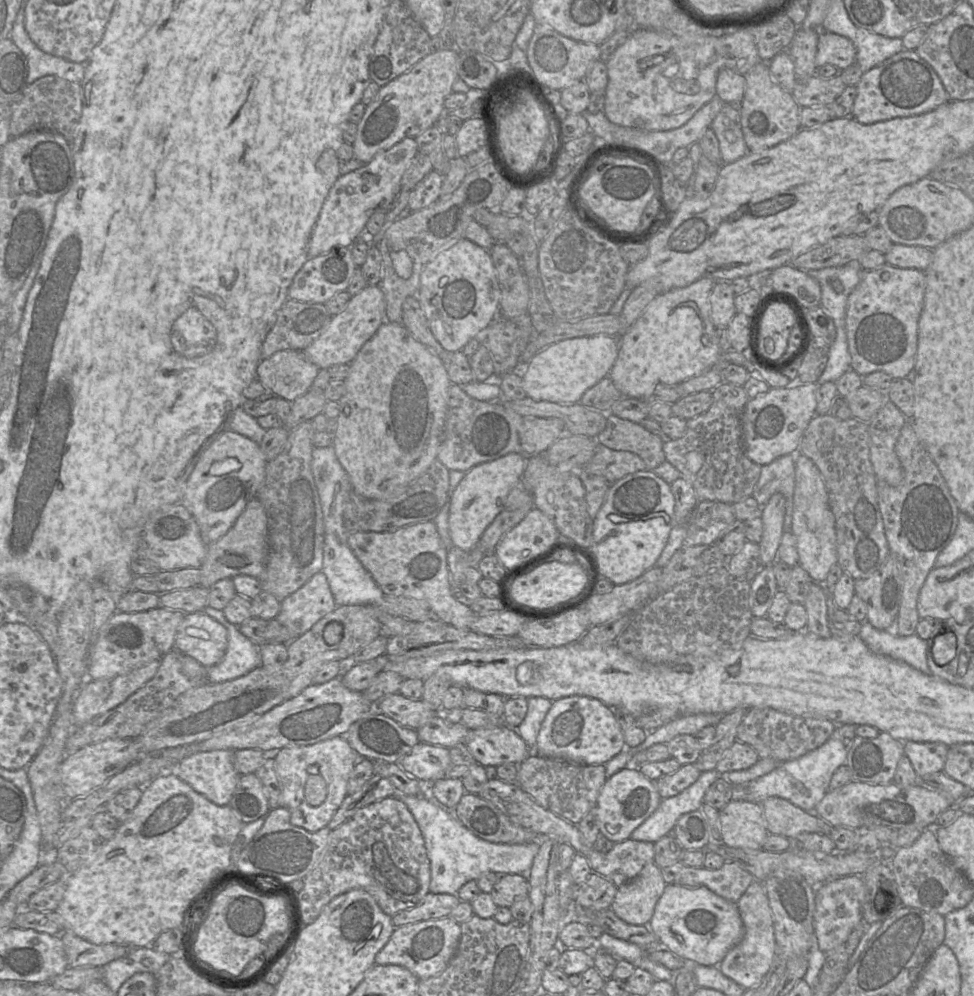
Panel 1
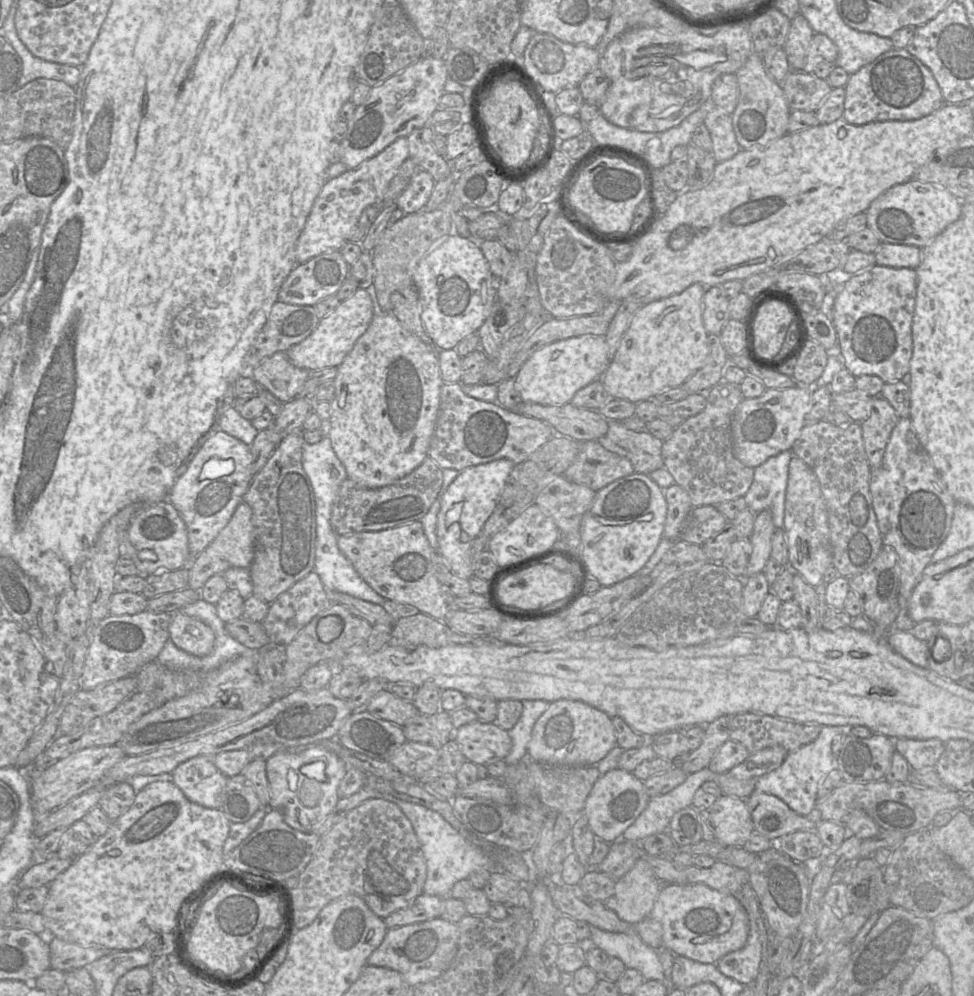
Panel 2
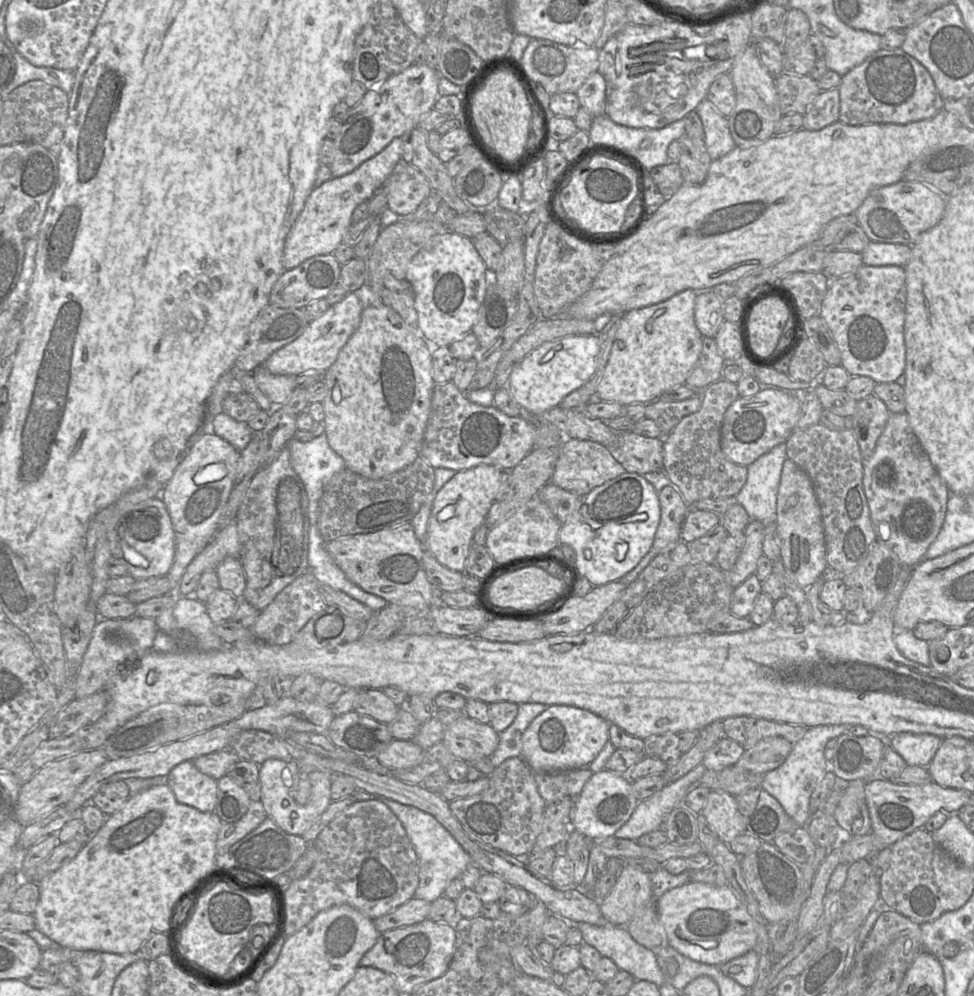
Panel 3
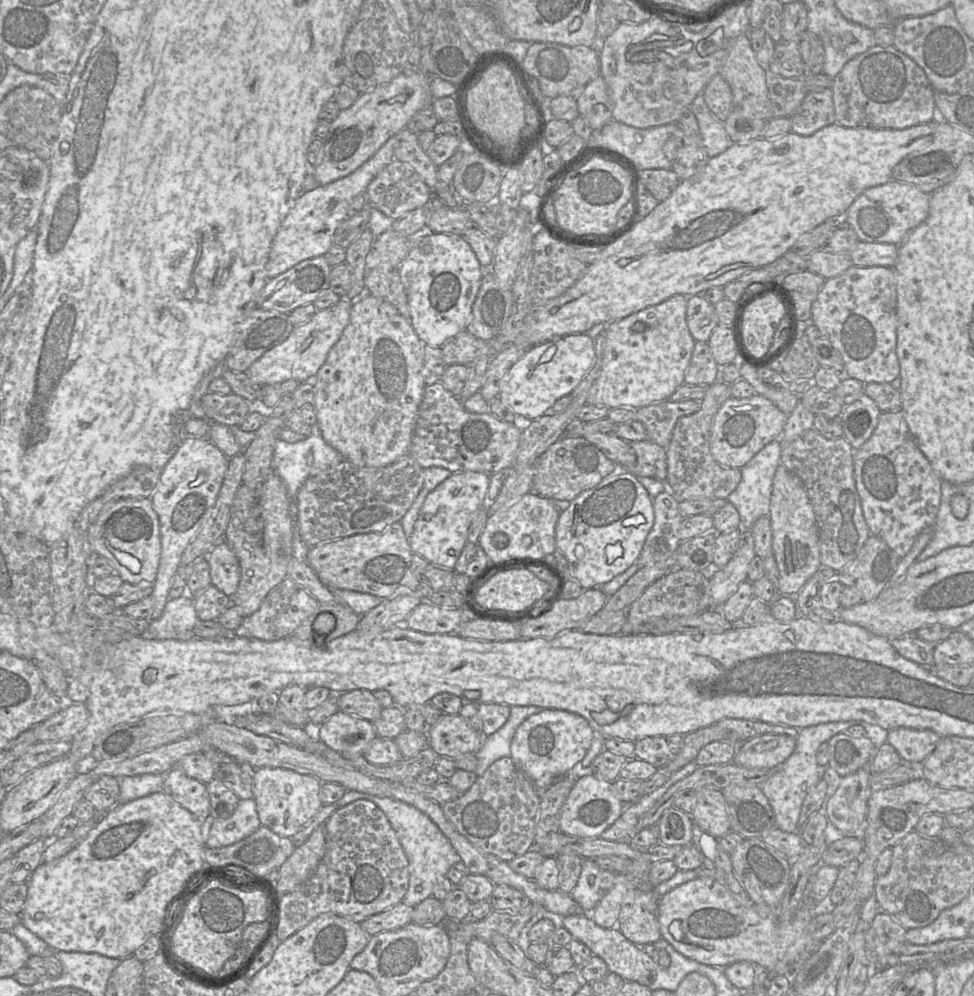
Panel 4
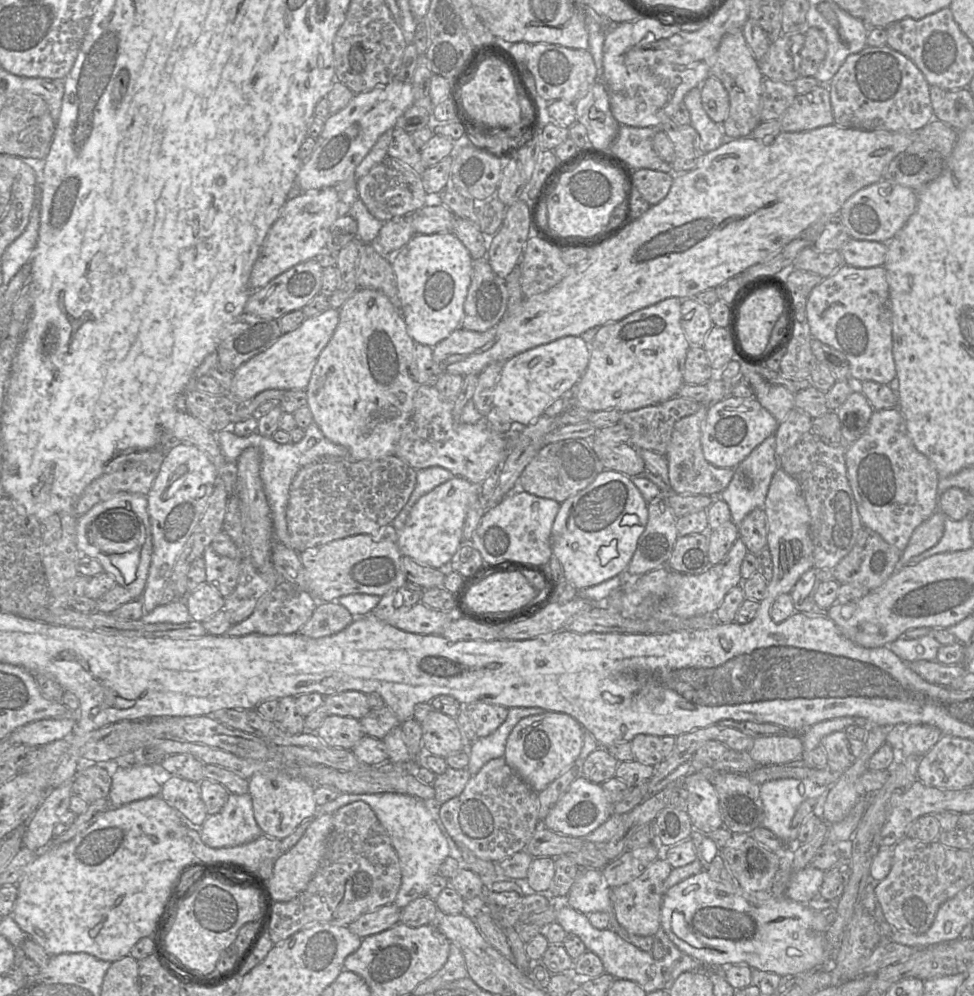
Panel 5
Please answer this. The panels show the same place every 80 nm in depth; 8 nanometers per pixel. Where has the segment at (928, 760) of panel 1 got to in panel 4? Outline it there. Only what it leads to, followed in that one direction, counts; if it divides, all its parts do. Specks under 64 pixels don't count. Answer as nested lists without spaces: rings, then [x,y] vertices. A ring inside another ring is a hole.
[[[899,727],[889,730],[887,743],[892,745],[905,763],[920,766],[934,751],[942,736],[929,729]]]

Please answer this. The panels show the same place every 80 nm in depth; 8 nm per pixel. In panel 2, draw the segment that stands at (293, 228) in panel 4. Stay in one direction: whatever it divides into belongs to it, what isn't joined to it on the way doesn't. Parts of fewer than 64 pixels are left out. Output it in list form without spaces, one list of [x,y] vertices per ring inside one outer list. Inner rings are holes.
[[[399,137],[358,167],[326,180],[314,200],[304,228],[296,242],[294,250],[296,264],[327,252],[340,251],[349,242],[357,228],[363,210],[368,206],[380,204],[391,180],[408,157],[408,140],[406,137]]]

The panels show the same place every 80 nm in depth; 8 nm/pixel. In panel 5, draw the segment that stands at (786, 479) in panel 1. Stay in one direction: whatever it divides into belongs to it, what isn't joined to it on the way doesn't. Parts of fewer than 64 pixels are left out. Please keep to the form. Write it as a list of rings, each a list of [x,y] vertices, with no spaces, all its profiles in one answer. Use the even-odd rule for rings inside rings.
[[[774,434],[758,445],[735,469],[729,485],[720,493],[719,499],[727,503],[731,522],[738,526],[744,517],[754,509],[763,509],[769,485],[777,470]]]

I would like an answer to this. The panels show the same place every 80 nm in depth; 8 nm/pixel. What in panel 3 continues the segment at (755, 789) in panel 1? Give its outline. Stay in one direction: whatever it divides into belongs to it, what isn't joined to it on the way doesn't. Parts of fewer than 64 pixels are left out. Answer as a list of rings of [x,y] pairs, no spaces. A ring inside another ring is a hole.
[[[841,724],[809,727],[803,738],[793,745],[785,761],[779,767],[764,774],[760,787],[779,801],[798,826],[806,826],[808,823],[811,817],[810,796],[830,769],[830,764],[824,756],[825,745],[832,738],[850,733],[851,726],[853,725]]]

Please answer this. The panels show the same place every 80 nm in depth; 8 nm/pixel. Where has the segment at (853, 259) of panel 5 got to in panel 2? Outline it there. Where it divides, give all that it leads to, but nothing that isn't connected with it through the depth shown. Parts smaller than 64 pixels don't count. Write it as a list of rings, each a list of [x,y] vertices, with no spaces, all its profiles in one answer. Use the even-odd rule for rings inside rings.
[[[881,243],[874,255],[877,265],[916,270],[922,260],[922,249],[913,245]]]

